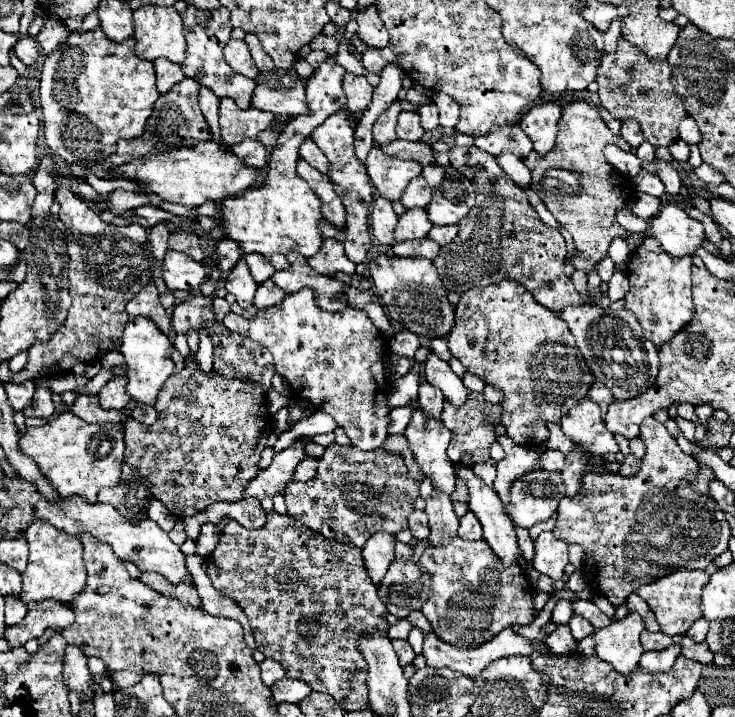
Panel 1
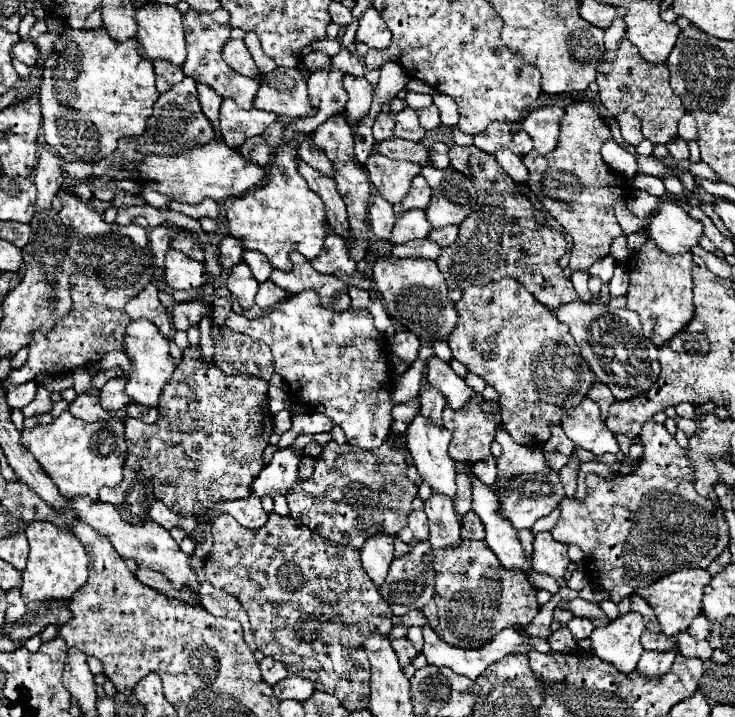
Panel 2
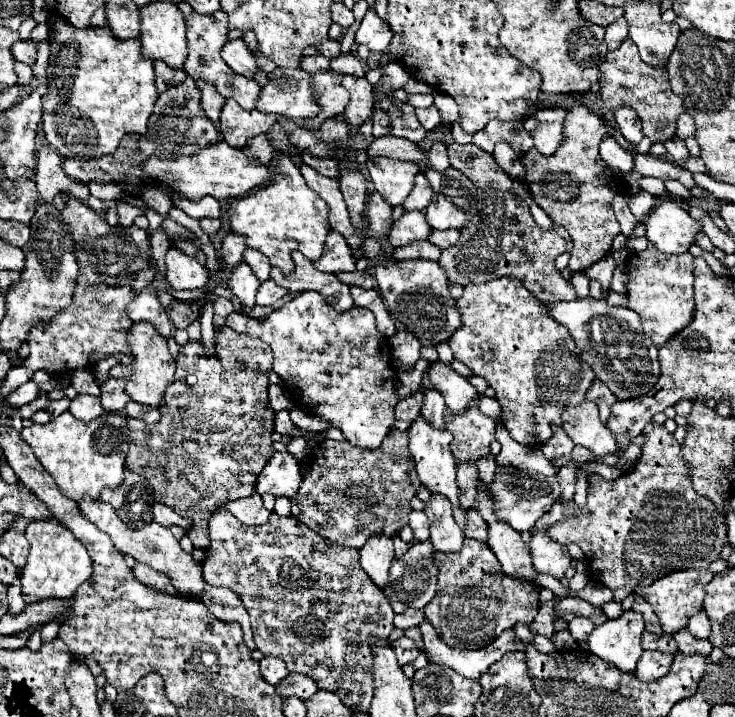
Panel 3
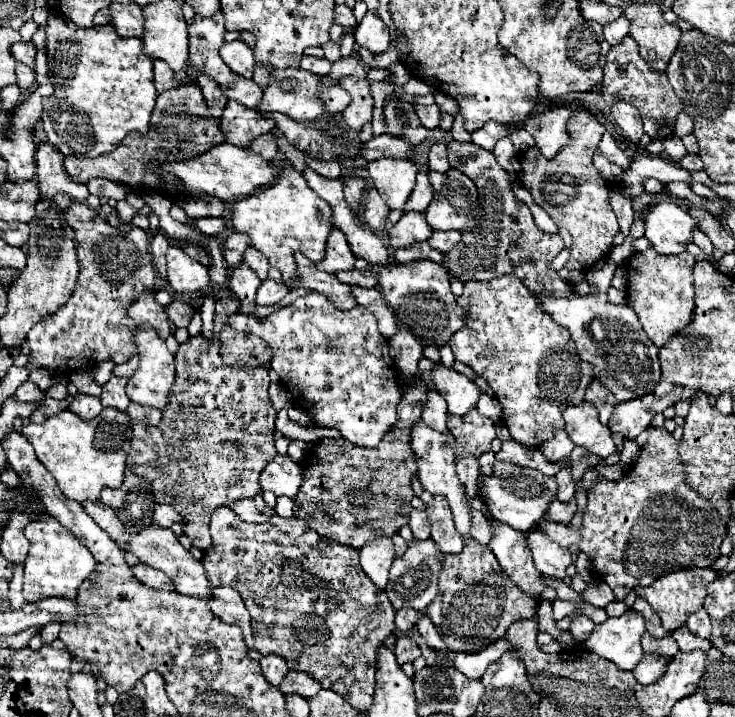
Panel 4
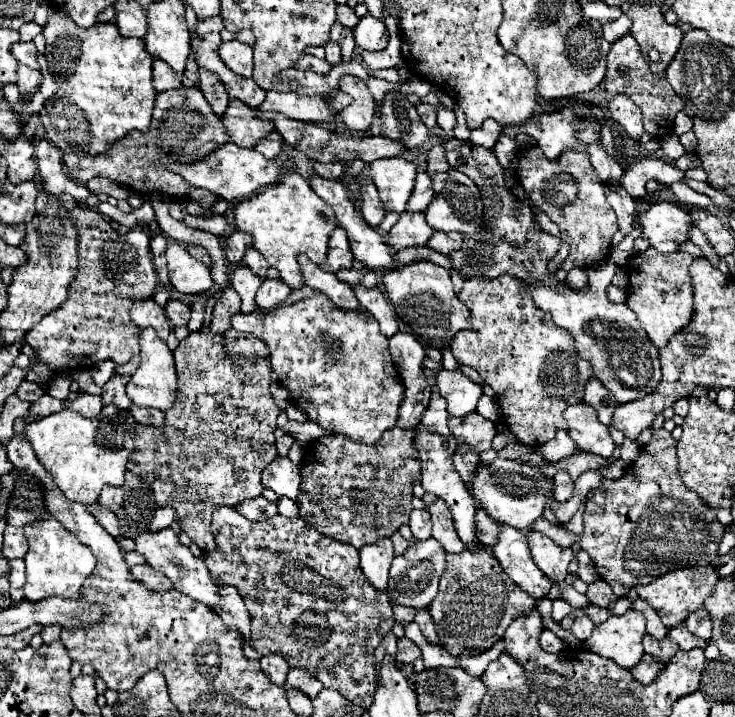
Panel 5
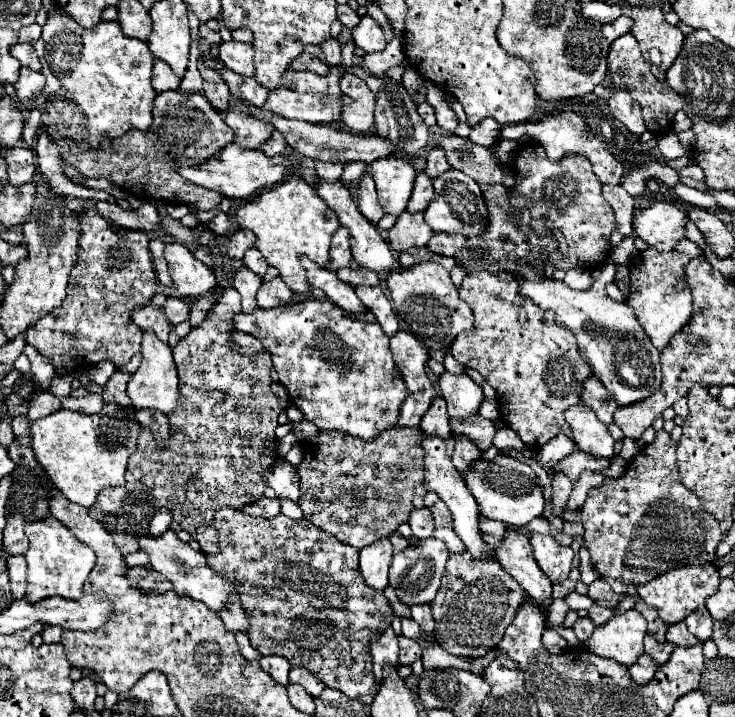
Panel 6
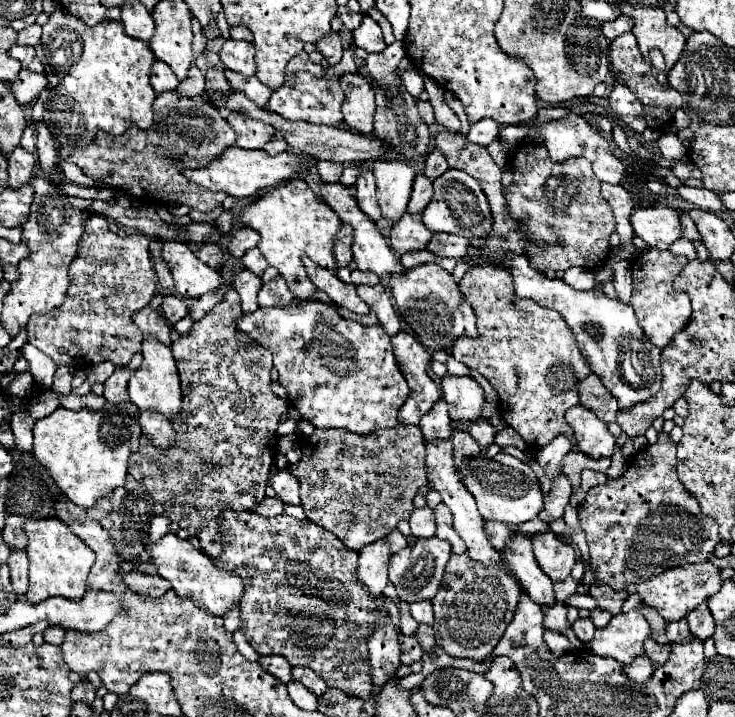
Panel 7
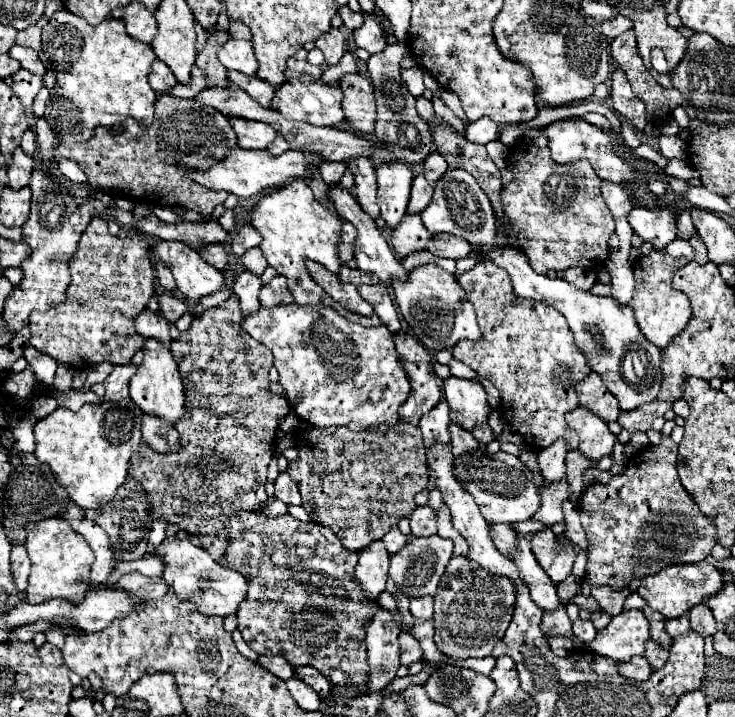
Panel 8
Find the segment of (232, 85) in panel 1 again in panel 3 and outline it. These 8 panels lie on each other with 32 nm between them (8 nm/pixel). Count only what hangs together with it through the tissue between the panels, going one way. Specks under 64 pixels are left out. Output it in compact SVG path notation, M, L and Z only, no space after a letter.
M224 10L210 14L196 14L192 12L186 18L186 38L188 38L188 58L184 62L184 72L198 80L208 80L210 84L216 86L216 90L224 96L224 98L234 98L244 110L254 110L256 108L256 96L260 94L260 86L256 80L252 78L244 78L240 74L234 74L232 68L228 68L228 64L222 60L220 56L220 48L228 42L228 14Z

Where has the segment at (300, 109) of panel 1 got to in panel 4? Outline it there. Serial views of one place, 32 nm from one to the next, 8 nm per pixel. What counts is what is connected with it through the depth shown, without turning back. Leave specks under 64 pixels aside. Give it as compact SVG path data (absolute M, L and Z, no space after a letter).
M300 68L274 70L258 104L260 112L280 112L292 120L316 120L324 114L318 76Z

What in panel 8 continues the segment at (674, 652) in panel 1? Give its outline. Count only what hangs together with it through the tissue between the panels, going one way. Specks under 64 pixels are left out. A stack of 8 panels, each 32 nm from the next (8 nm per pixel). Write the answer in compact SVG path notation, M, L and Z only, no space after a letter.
M636 656L628 664L618 664L618 670L620 670L620 674L624 674L626 678L636 680L636 682L644 682L652 674L652 668L644 656Z

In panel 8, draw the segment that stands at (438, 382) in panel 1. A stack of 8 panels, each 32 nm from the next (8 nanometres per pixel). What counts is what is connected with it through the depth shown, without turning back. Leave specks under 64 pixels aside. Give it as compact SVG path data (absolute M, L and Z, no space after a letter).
M450 376L444 380L442 388L452 420L464 430L472 430L476 424L488 422L490 406L480 382Z

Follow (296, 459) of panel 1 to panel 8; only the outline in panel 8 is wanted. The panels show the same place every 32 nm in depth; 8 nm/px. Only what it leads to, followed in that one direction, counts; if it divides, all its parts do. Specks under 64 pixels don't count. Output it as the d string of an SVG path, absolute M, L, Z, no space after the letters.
M280 472L274 480L274 488L276 488L276 498L282 500L284 504L294 504L294 506L300 506L302 500L300 500L300 492L298 492L298 484L296 480L292 480L288 476L288 472Z

